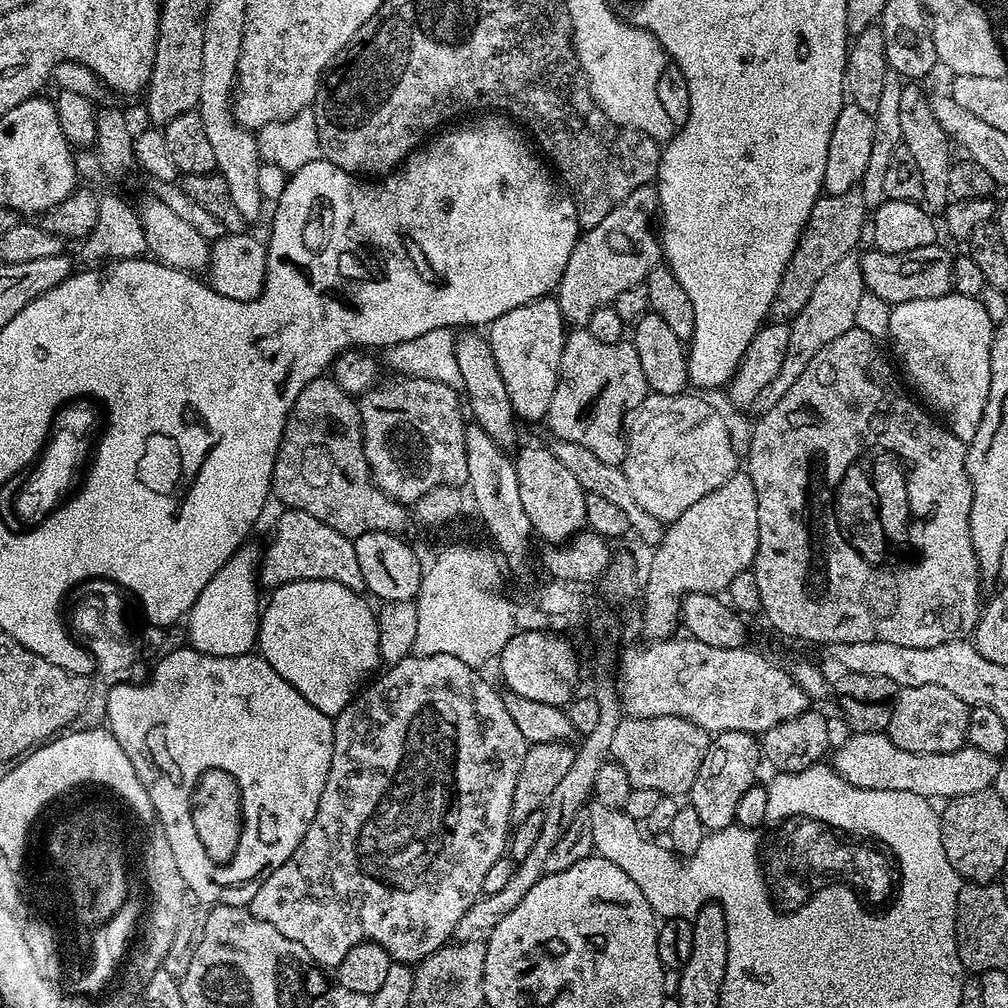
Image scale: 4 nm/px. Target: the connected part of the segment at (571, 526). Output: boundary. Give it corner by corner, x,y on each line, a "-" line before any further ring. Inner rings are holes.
551,447
524,448
515,453
516,473
518,474
518,491
522,506
530,517
530,526
537,537
540,536
549,545
562,544
572,539
585,527
586,493
584,487
558,462

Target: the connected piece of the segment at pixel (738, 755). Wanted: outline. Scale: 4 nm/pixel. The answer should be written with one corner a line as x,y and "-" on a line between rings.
718,732
711,737
702,766
694,778
690,793
690,807
698,812
705,830
717,832
733,827
740,812
742,794
757,783
756,771
762,765
762,753
757,737
751,732

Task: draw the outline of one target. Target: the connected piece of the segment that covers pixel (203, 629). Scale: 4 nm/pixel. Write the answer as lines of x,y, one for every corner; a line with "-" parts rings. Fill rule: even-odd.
242,547
218,574
214,574
214,578
210,578
210,582
206,582
206,590
198,594
186,617
187,643
196,651
211,656
247,656
257,647
262,615
262,596
260,600
258,587
261,559
259,547

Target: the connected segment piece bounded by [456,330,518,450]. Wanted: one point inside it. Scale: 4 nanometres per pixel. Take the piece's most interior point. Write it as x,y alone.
488,399

